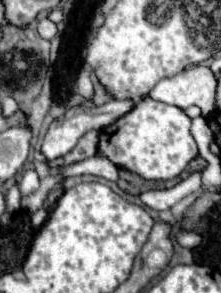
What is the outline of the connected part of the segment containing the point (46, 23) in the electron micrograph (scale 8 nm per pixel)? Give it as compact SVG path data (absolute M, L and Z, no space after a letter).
M48 18L38 20L36 28L38 28L38 34L40 34L42 38L46 38L46 40L52 40L52 38L56 36L56 24L54 24L54 22L50 22Z

